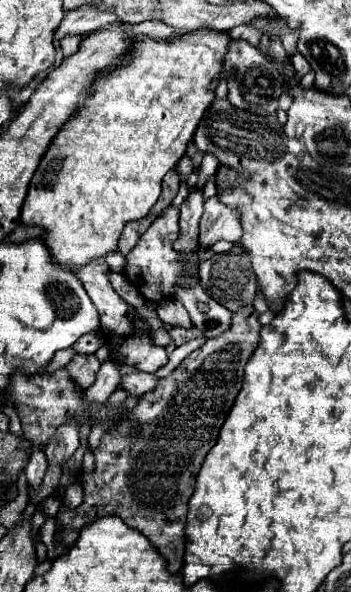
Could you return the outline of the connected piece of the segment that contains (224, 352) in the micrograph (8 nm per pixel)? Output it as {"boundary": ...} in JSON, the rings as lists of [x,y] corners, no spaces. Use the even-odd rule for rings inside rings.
{"boundary":[[[245,306],[243,310],[233,312],[233,322],[231,322],[231,330],[223,332],[217,338],[209,338],[201,348],[197,348],[195,352],[191,352],[167,378],[161,378],[157,388],[143,394],[139,404],[127,414],[129,422],[121,424],[121,430],[113,430],[109,434],[105,434],[101,438],[101,444],[97,446],[95,454],[95,470],[89,476],[81,478],[81,486],[83,486],[83,504],[67,510],[65,506],[61,506],[59,514],[57,514],[57,522],[63,526],[63,534],[61,534],[61,542],[65,546],[71,546],[77,536],[79,530],[91,522],[95,522],[101,516],[121,516],[121,520],[139,530],[141,534],[145,534],[151,544],[167,558],[169,570],[181,572],[183,568],[183,556],[185,556],[185,524],[187,524],[187,502],[193,494],[195,488],[195,476],[207,456],[207,452],[211,450],[211,446],[217,440],[219,428],[225,422],[225,416],[229,412],[229,408],[233,406],[235,396],[241,390],[241,382],[243,382],[243,368],[251,356],[251,352],[257,348],[259,344],[259,332],[261,332],[261,324],[257,322],[257,310],[253,306]],[[127,426],[139,426],[139,438],[133,444],[129,444],[129,440],[125,438]]]}

